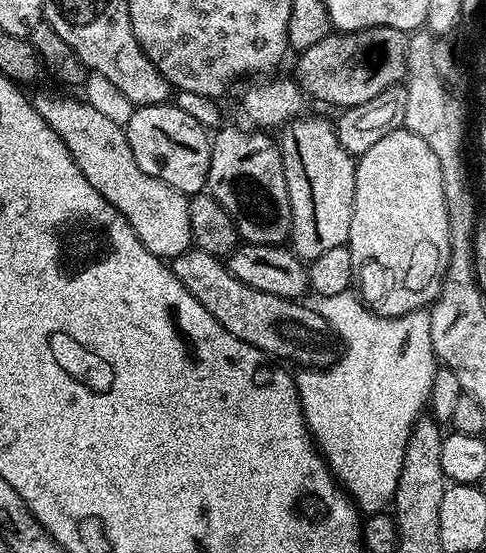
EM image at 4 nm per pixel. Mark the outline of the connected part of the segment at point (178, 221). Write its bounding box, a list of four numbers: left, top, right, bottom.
[33,94,192,260]

